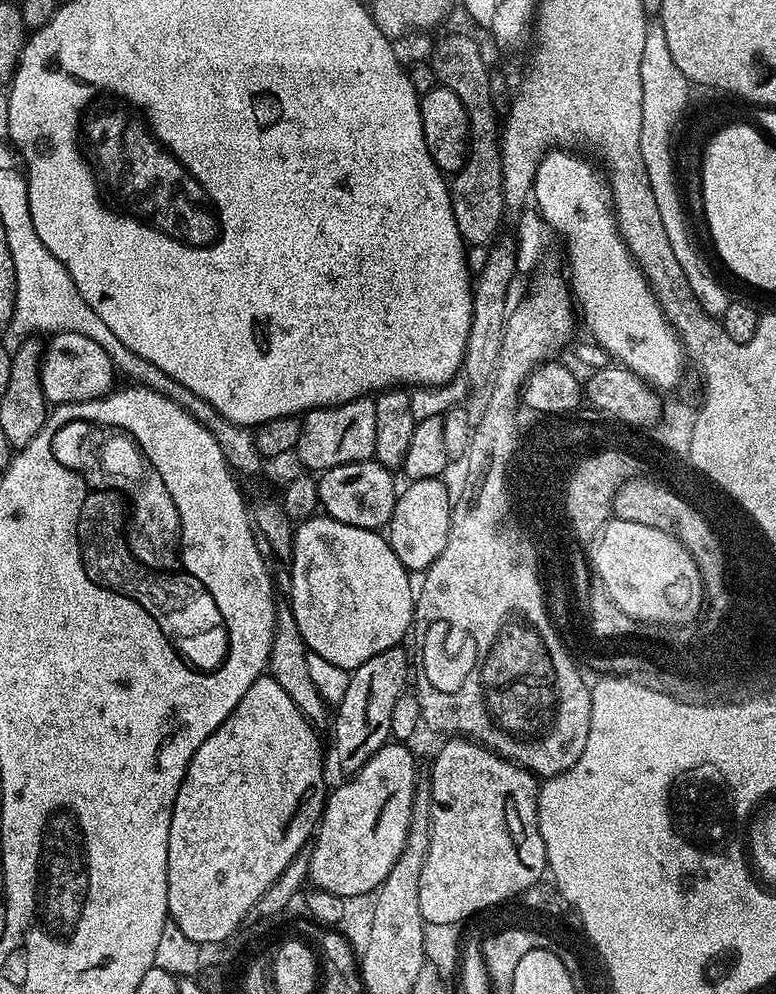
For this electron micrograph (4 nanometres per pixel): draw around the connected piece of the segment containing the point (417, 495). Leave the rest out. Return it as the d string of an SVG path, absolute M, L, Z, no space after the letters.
M440 478L413 480L407 485L409 488L405 492L403 489L396 497L394 514L386 525L386 539L389 546L394 550L394 554L398 554L398 562L402 562L402 566L408 569L409 573L423 573L436 561L438 554L442 554L442 550L446 550L446 538L452 525L452 505L454 500L451 495L448 497L448 488L443 484L444 482Z

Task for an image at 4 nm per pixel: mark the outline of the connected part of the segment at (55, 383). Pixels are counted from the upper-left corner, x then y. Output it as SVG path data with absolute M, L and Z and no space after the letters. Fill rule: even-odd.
M57 332L49 340L52 341L50 341L49 344L45 343L43 345L42 355L40 357L40 385L42 386L42 394L48 399L49 405L70 404L77 400L102 400L109 392L113 391L115 384L112 383L115 382L116 378L118 379L118 371L115 365L112 364L109 355L107 355L105 350L102 350L93 339L83 337L81 334L76 333Z

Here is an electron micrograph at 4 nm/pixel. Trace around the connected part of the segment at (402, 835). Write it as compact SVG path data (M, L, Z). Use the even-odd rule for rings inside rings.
M402 742L384 744L366 762L366 766L351 773L345 779L348 780L345 784L327 793L324 813L320 816L314 843L311 845L308 880L315 887L345 898L364 896L367 892L369 895L375 893L380 883L390 874L394 862L398 862L398 854L402 854L402 846L406 846L406 834L410 830L410 810L414 806L414 790L418 779L414 756L407 748Z

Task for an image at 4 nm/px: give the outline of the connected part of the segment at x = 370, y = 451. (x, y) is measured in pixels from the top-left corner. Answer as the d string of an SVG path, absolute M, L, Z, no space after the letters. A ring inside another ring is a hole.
M360 396L345 404L335 404L333 408L313 408L307 413L300 425L294 456L305 464L303 467L309 473L319 474L334 466L373 459L376 437L375 399Z

